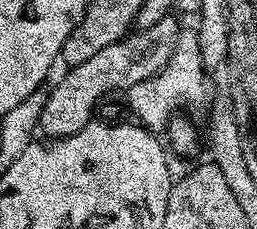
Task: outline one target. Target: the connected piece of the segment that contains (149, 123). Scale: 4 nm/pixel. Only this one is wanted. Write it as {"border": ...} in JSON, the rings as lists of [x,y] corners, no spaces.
{"border":[[[194,29],[179,30],[178,40],[170,60],[152,77],[144,81],[136,81],[136,85],[127,87],[124,92],[124,103],[129,114],[131,111],[135,115],[133,118],[141,126],[155,133],[165,132],[168,122],[175,118],[177,111],[174,110],[177,107],[198,107],[201,103],[209,104],[211,99],[212,83],[202,64],[198,32]]]}

